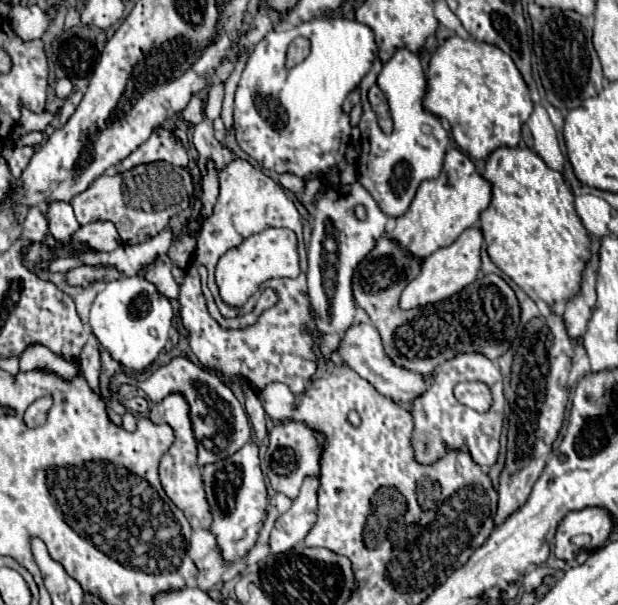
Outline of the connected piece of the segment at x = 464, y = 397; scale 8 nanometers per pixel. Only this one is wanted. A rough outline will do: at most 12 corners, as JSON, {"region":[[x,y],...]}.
{"region":[[459,382],[455,398],[487,412],[491,392],[483,382]]}

